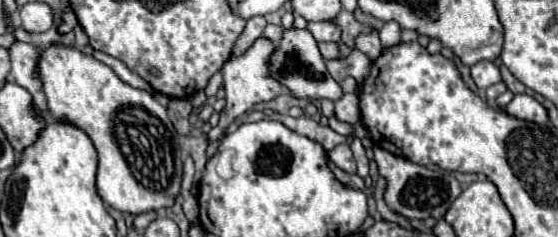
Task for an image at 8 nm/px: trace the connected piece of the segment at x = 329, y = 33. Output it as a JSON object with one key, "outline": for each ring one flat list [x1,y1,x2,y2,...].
{"outline":[[322,21,322,23,308,23,306,31,312,33,316,43,322,41,340,41,340,29,334,21]]}

